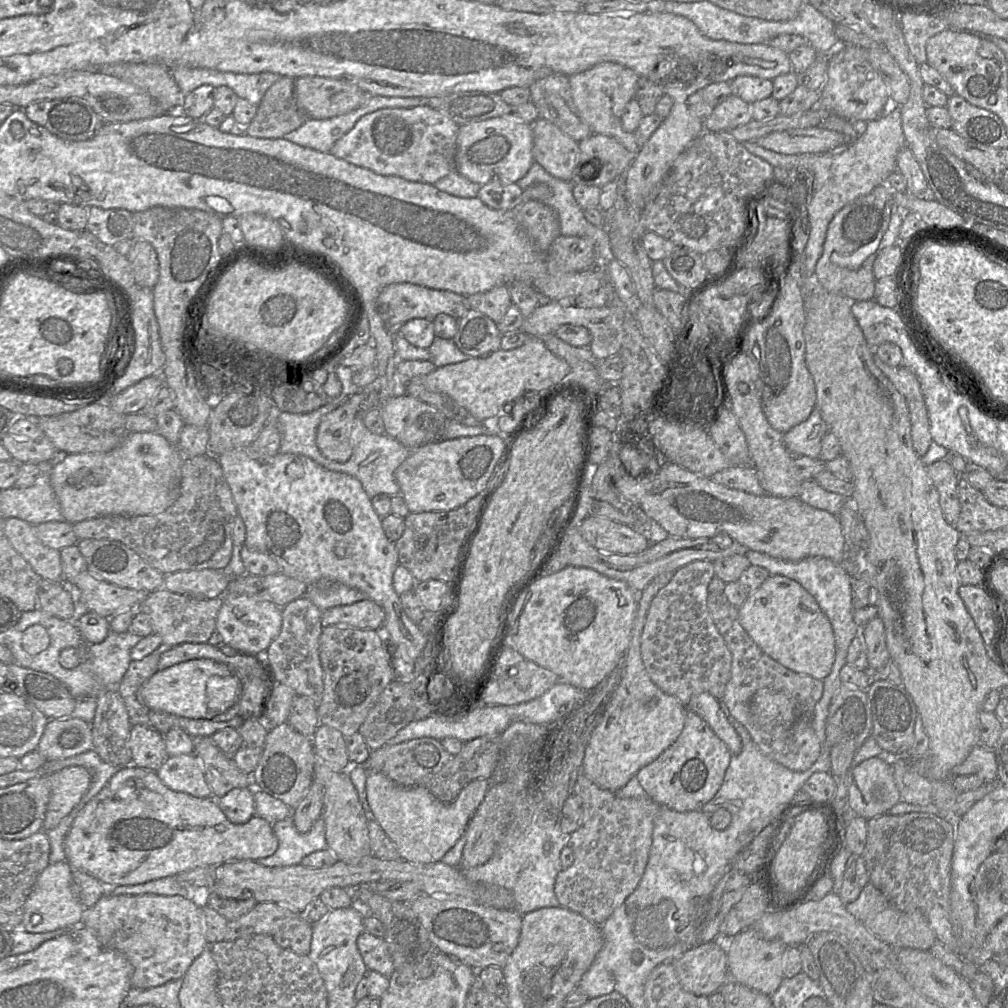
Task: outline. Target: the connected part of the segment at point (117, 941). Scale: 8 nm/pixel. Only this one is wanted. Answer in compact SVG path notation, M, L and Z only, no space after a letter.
M106 892L91 908L84 910L82 925L91 930L104 947L118 951L128 959L133 967L132 987L136 989L157 987L182 978L193 961L209 946L204 936L202 908L180 895L131 896Z

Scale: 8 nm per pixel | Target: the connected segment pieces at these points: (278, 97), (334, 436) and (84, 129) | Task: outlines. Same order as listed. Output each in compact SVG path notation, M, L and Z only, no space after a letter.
M280 77L264 94L257 112L251 123L245 128L245 133L257 138L283 138L286 134L299 128L307 116L299 108L294 95L295 79Z
M366 392L354 394L322 417L316 431L316 445L326 458L344 463L352 455L350 443L354 420Z
M78 97L33 102L24 112L29 120L67 141L88 140L103 124L90 105Z

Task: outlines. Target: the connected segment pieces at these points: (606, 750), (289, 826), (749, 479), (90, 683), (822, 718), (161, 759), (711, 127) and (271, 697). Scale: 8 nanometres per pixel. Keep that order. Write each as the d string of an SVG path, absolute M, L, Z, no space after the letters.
M664 572L656 576L641 592L636 616L631 632L631 640L627 653L617 669L622 670L622 678L617 689L612 694L602 720L593 730L585 750L582 772L602 789L616 792L623 788L637 772L656 760L669 748L681 734L687 708L677 698L663 692L649 677L641 656L641 635L646 622L651 603L657 593L672 579L675 572Z
M293 811L285 819L272 825L278 839L278 848L269 857L256 860L266 867L284 867L301 864L302 859L315 852L328 849L324 818L316 820L306 833L297 831L293 821Z
M734 465L712 475L711 479L728 488L761 496L766 493L754 466Z
M110 629L103 642L89 644L86 659L77 667L73 669L63 668L59 663L60 654L57 654L55 659L55 653L53 653L52 658L54 659L50 662L53 663L53 668L49 668L50 672L45 672L61 681L75 699L87 696L96 697L104 690L118 691L119 684L132 661L130 651L141 639L141 636L130 633L129 631L115 633Z
M749 549L746 553L746 557L751 565L761 566L767 569L770 575L782 575L801 584L801 586L815 598L819 607L828 617L832 625L835 637L835 660L830 674L822 680L823 694L816 704L812 715L813 728L822 744L824 744L826 740L826 722L830 702L842 684L840 670L847 663L846 657L852 640L860 634L861 630L853 619L853 577L850 574L850 568L852 565L859 565L862 562L860 562L860 559L855 558L854 553L855 552L849 552L848 550L848 563L835 563L828 558L820 556L790 561L775 558L752 549Z
M132 725L129 736L131 764L157 771L168 758L164 734L152 726Z
M731 94L714 107L712 114L704 121L708 132L730 131L752 120L751 104Z
M276 680L266 698L261 713L259 713L260 719L268 727L275 727L287 722L295 695L296 692L292 688Z

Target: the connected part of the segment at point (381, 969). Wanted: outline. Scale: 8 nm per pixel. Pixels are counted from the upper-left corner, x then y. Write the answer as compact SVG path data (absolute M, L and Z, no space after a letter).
M364 931L357 939L357 947L369 971L386 977L394 972L394 963L384 938Z

